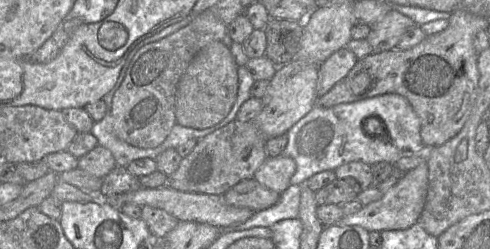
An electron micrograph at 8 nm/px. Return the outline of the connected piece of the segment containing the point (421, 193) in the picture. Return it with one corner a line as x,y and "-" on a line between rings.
420,164
415,169
405,172
398,182
385,195
357,213
344,216
336,226
361,226
368,232
384,230
404,230
416,224
422,214
428,192
428,164

